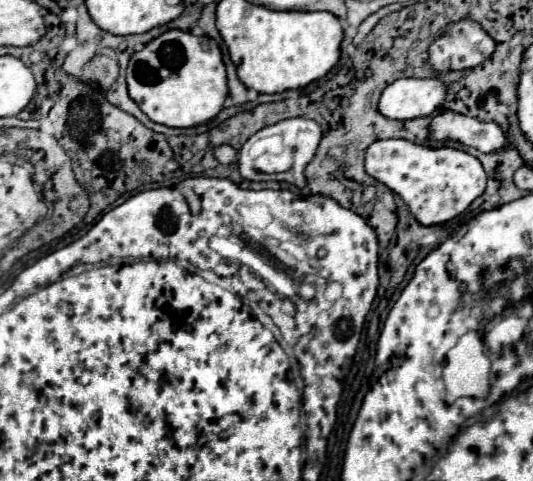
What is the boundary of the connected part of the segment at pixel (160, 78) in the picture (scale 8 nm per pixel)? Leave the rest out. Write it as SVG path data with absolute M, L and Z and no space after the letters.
M169 29L161 33L157 39L147 43L143 51L131 57L129 67L127 67L127 87L129 87L131 99L139 103L139 109L151 121L167 125L167 127L179 127L179 129L205 125L211 119L215 119L221 113L223 103L229 95L227 71L225 71L219 45L211 37L195 37L193 33L183 33L179 29Z

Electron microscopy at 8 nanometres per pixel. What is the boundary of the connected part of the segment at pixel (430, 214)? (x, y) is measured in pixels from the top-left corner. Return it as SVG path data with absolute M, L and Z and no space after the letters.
M407 139L375 141L367 149L365 170L400 195L410 213L424 226L439 225L457 217L487 185L487 173L477 157L453 147L427 147Z

